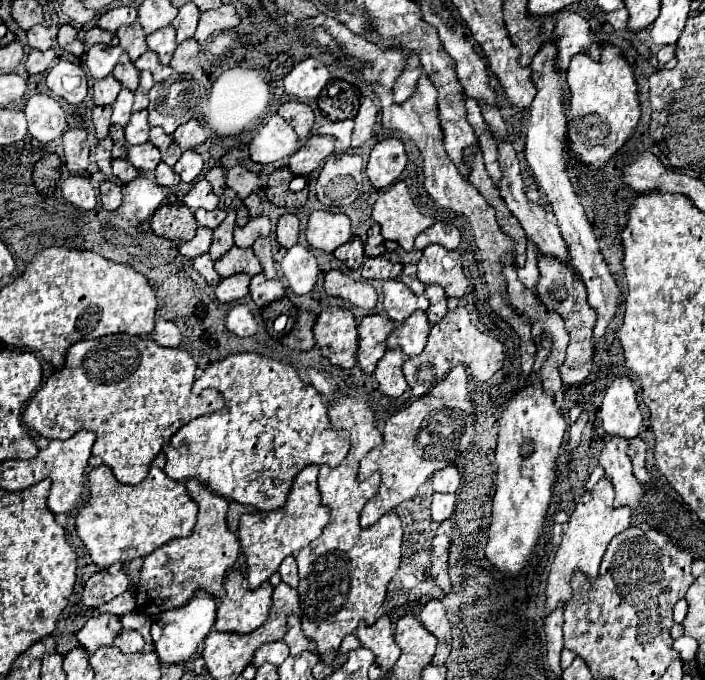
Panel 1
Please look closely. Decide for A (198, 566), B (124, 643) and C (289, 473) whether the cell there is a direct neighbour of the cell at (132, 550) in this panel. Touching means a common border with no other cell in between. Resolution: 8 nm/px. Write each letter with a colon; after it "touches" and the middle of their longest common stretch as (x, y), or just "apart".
A: touches (194, 524)
B: apart
C: touches (164, 470)

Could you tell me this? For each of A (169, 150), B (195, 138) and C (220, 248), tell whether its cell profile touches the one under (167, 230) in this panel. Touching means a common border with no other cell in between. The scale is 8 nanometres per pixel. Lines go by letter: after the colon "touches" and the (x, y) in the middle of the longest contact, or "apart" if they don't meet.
A: apart
B: apart
C: apart

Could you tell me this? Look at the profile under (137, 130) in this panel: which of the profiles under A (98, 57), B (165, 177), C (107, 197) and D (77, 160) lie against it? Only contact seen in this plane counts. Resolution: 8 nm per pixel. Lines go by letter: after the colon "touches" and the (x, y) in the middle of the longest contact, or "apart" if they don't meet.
A: apart
B: apart
C: apart
D: apart

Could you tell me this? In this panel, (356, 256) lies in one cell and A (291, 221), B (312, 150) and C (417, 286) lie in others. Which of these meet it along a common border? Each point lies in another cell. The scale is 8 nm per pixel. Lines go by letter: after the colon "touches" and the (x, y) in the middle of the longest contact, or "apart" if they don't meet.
A: apart
B: apart
C: apart

